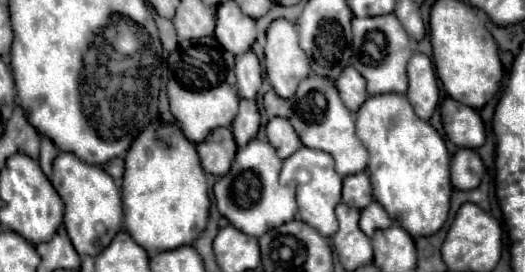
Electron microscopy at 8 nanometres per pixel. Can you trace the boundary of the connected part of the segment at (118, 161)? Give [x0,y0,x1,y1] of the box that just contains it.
[105,156,125,182]

